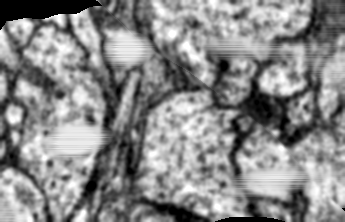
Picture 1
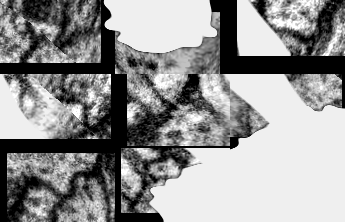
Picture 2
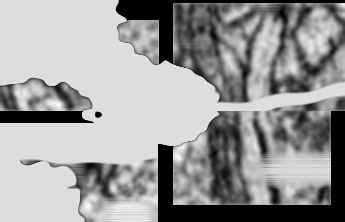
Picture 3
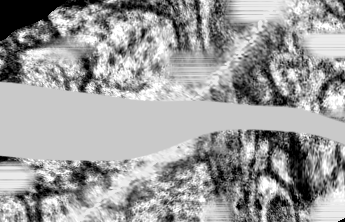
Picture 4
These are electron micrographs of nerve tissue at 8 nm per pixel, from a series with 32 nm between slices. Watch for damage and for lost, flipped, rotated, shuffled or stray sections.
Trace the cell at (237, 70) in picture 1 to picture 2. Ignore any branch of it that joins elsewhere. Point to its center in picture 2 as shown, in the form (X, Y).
(36, 213)

